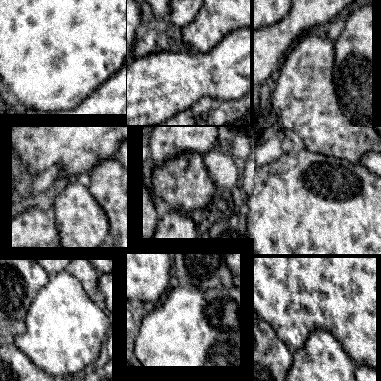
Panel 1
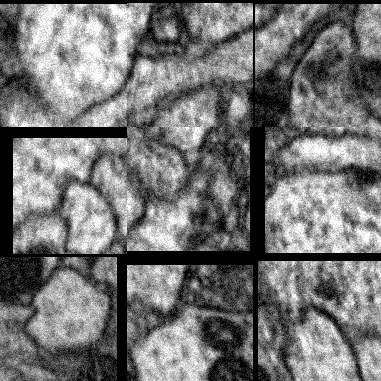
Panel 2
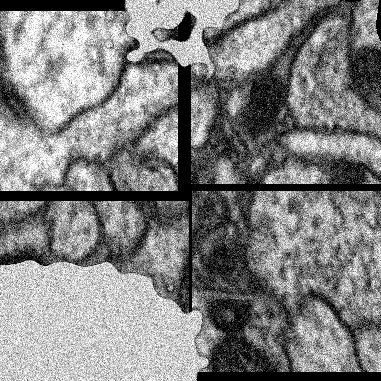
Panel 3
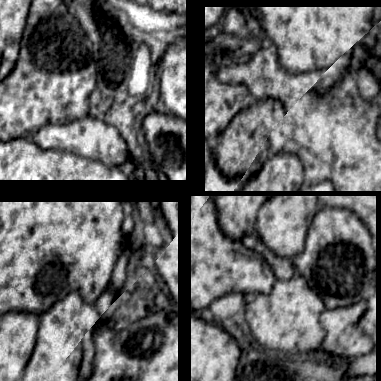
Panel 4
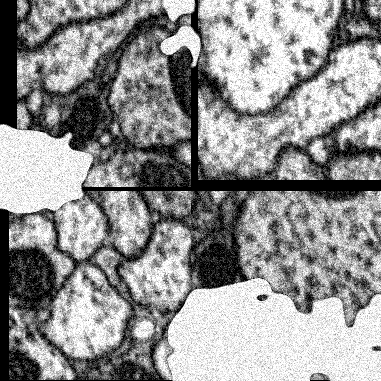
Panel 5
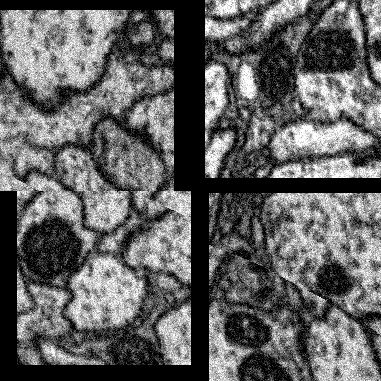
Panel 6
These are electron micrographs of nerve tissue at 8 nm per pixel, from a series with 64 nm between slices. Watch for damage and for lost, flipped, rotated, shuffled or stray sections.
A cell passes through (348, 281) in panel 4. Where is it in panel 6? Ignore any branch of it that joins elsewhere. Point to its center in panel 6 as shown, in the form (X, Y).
(51, 235)

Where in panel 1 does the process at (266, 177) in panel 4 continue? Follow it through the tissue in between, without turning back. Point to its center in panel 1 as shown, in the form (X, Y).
(115, 188)

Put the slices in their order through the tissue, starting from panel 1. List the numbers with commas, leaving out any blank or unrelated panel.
1, 5, 3, 2, 6, 4

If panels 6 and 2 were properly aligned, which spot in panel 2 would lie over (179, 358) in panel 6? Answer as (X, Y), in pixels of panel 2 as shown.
(151, 380)

